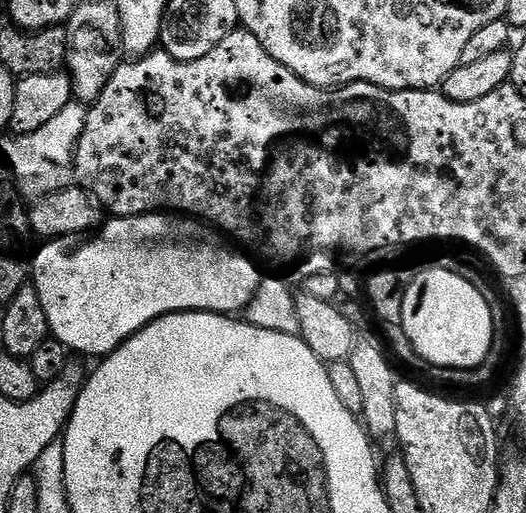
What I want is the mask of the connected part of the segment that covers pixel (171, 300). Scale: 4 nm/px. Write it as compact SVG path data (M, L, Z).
M171 212L142 214L141 216L133 216L132 218L112 217L110 220L104 221L98 229L88 233L86 236L52 238L44 241L40 245L43 247L40 250L38 247L31 259L31 277L29 282L30 285L35 287L37 296L41 299L41 309L45 312L45 320L49 320L49 328L51 329L50 337L54 341L61 343L61 345L66 346L68 351L75 353L76 350L77 353L84 354L87 358L102 360L107 355L113 353L118 346L129 341L137 331L144 330L151 322L156 322L158 318L163 318L167 314L202 312L204 314L235 316L240 312L246 311L248 304L251 303L253 296L259 290L261 281L261 273L259 274L260 267L246 253L240 252L234 245L231 245L232 247L226 246L222 240L224 241L210 225L204 224L199 220L192 220L187 216L176 216Z

